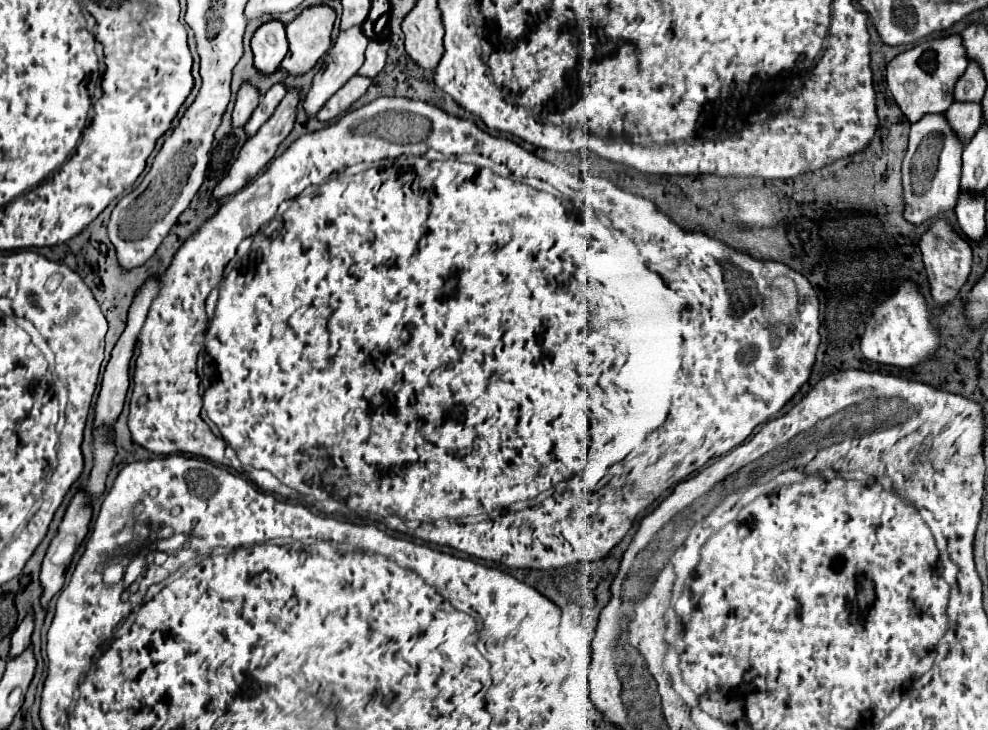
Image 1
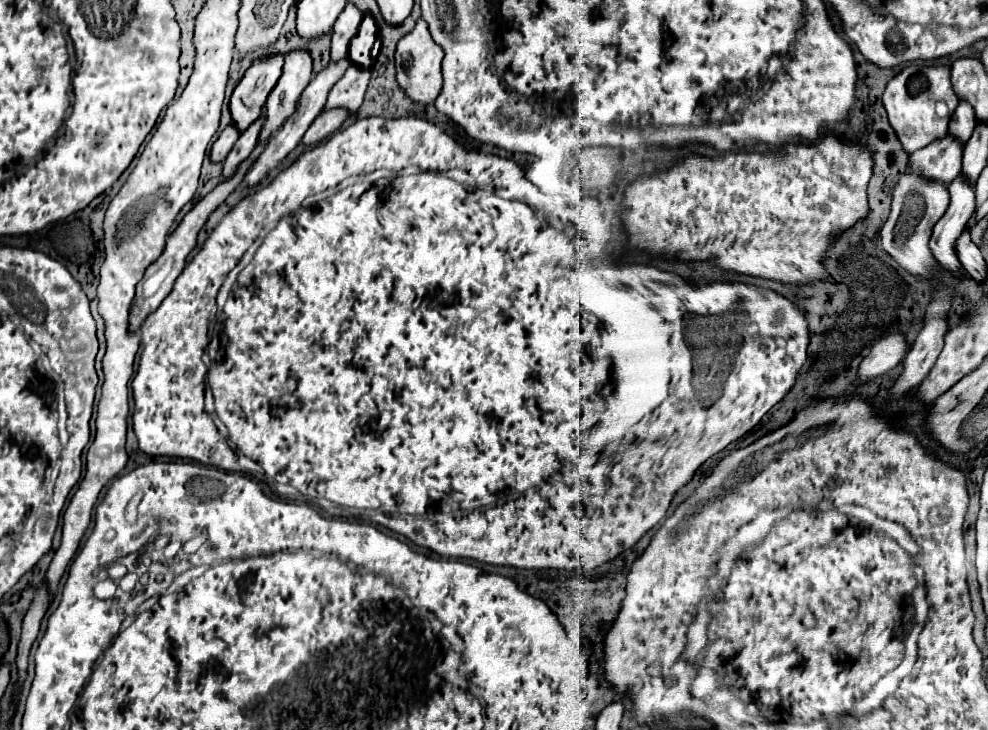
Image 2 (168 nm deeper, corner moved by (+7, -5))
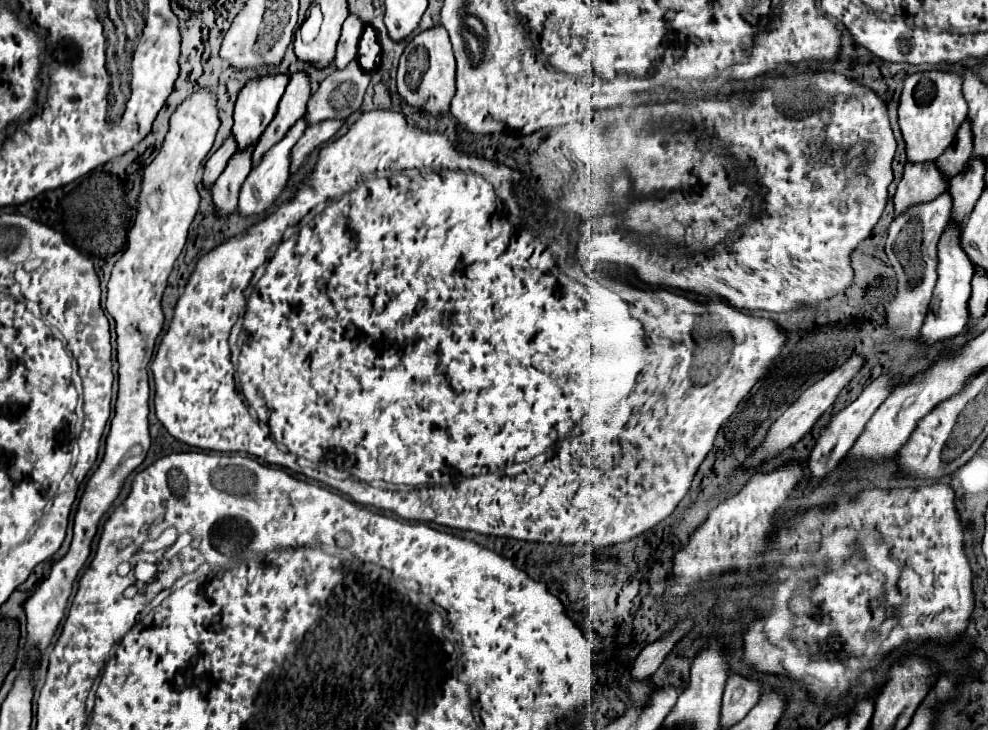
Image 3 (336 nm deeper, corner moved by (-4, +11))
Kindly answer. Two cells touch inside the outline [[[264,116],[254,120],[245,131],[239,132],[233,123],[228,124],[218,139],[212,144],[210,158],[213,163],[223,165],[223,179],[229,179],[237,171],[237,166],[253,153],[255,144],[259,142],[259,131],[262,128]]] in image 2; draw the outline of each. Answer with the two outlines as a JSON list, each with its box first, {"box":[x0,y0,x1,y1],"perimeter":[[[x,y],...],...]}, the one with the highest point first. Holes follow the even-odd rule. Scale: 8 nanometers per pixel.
[{"box":[223,116,264,179],"perimeter":[[[264,116],[258,117],[254,120],[250,127],[240,133],[240,137],[236,140],[234,147],[228,153],[228,157],[224,159],[223,165],[223,179],[229,179],[229,176],[234,175],[237,171],[237,166],[253,153],[255,144],[259,142],[259,131],[262,128]]]},{"box":[210,123,240,163],"perimeter":[[[233,123],[228,124],[218,139],[212,144],[210,158],[213,163],[223,163],[224,159],[228,157],[228,153],[234,147],[236,140],[240,137],[240,132],[238,128],[233,125]]]}]

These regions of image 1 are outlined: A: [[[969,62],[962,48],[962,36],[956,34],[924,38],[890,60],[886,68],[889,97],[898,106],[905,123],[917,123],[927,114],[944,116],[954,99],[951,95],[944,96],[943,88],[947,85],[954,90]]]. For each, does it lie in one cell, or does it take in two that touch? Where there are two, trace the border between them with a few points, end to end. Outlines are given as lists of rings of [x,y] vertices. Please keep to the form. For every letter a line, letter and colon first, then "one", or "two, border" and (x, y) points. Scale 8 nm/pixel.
A: one

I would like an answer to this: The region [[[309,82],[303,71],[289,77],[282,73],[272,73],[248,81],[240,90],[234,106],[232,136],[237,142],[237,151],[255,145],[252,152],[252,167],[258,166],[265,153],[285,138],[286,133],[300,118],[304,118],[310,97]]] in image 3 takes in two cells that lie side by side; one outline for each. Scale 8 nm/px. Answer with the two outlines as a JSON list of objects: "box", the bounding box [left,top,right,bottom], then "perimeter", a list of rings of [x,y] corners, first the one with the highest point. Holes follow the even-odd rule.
[{"box":[252,71,310,167],"perimeter":[[[303,71],[289,77],[290,80],[281,97],[275,117],[252,152],[252,167],[258,166],[265,153],[285,138],[286,133],[306,114],[306,106],[310,97],[310,80]]]},{"box":[232,73,290,151],"perimeter":[[[282,73],[262,75],[246,83],[240,90],[234,106],[234,123],[232,136],[237,142],[237,151],[246,150],[257,144],[263,132],[272,123],[277,112],[279,102],[287,87],[290,77]]]}]

